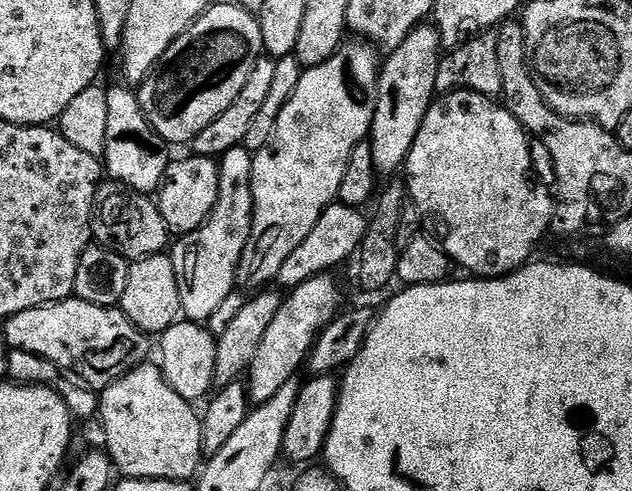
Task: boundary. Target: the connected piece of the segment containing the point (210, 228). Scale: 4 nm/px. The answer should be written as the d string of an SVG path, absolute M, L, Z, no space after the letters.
M244 147L228 150L228 154L220 157L220 194L212 214L195 232L178 236L169 249L168 255L176 270L176 286L180 286L181 315L187 321L209 322L224 298L236 291L236 270L250 237L254 217L253 161L253 155Z

